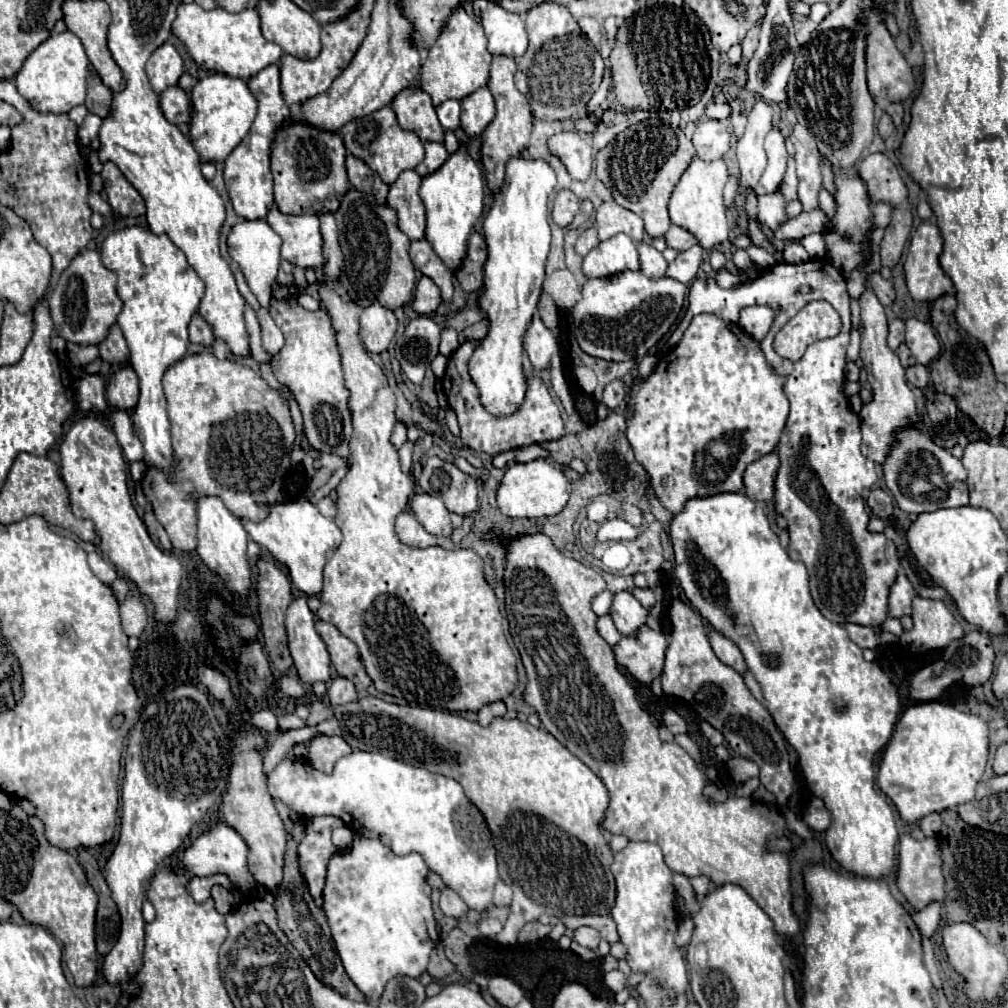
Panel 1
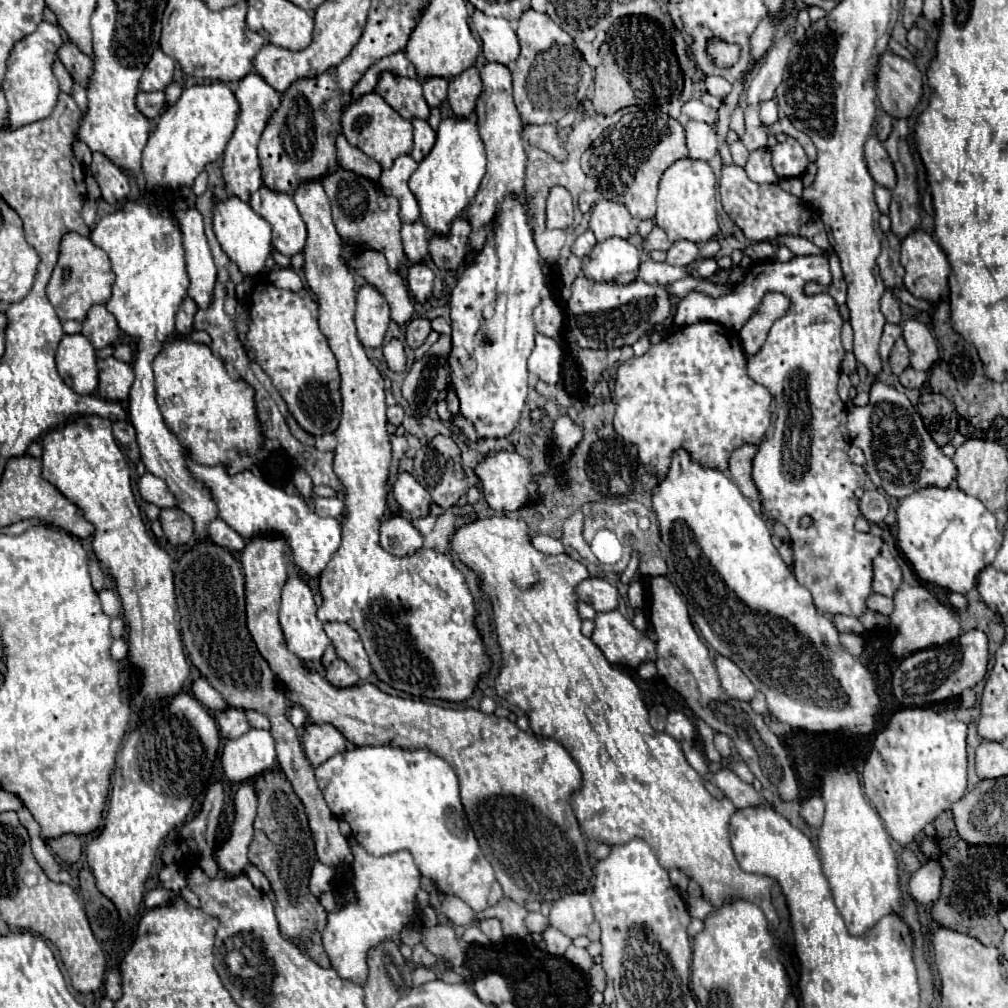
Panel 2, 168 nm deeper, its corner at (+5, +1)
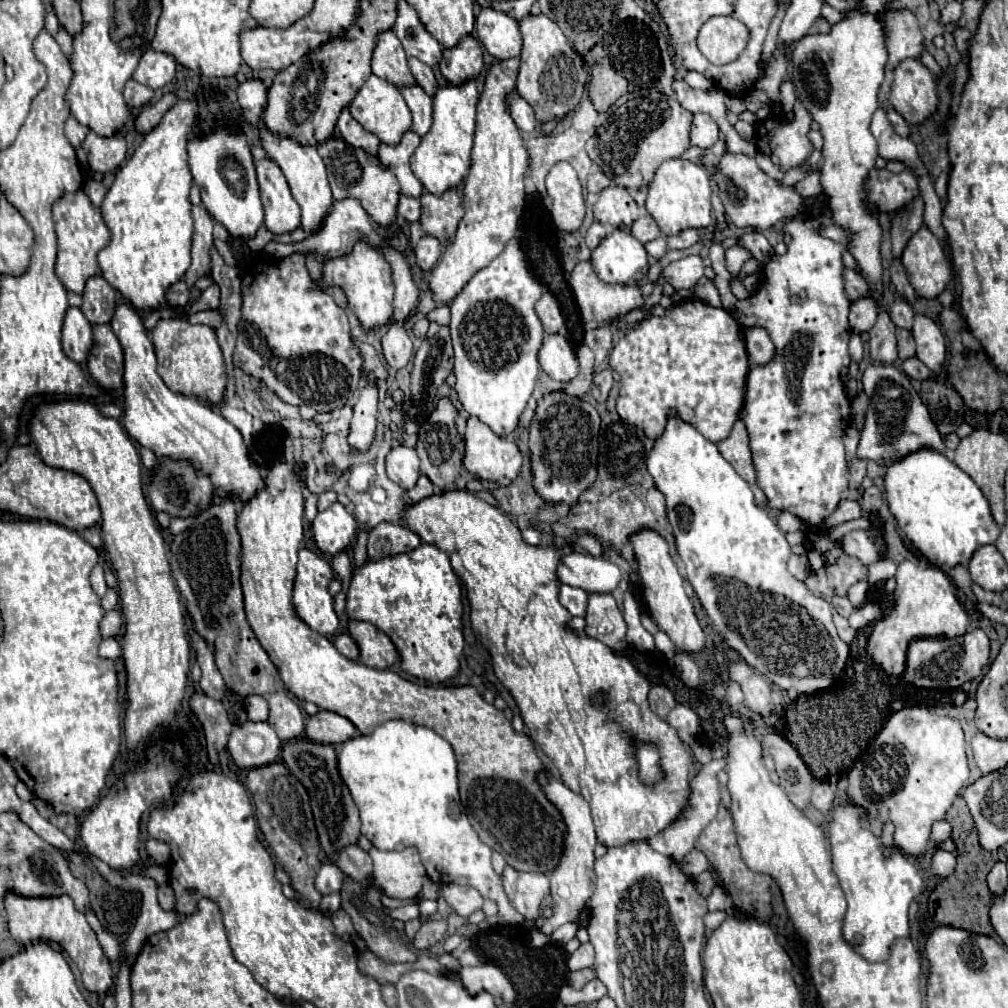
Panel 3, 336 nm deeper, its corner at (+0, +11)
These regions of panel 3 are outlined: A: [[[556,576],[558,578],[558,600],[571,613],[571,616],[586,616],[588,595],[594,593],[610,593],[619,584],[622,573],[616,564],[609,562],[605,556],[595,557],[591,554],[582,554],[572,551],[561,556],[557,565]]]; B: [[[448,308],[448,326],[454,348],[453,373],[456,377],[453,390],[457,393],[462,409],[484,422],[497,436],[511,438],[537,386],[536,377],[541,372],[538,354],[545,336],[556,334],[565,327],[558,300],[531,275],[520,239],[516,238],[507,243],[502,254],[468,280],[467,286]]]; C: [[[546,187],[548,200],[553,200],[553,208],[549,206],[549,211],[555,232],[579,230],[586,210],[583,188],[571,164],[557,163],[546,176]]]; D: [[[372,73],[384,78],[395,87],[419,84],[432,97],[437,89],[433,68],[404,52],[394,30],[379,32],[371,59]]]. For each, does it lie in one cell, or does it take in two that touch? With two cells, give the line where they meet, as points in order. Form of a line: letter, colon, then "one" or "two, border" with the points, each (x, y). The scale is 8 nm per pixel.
A: two, border (558, 583), (562, 582), (574, 587), (580, 587), (588, 594)
B: two, border (545, 290), (533, 307), (545, 335)
C: one
D: two, border (408, 57), (407, 65), (416, 82)

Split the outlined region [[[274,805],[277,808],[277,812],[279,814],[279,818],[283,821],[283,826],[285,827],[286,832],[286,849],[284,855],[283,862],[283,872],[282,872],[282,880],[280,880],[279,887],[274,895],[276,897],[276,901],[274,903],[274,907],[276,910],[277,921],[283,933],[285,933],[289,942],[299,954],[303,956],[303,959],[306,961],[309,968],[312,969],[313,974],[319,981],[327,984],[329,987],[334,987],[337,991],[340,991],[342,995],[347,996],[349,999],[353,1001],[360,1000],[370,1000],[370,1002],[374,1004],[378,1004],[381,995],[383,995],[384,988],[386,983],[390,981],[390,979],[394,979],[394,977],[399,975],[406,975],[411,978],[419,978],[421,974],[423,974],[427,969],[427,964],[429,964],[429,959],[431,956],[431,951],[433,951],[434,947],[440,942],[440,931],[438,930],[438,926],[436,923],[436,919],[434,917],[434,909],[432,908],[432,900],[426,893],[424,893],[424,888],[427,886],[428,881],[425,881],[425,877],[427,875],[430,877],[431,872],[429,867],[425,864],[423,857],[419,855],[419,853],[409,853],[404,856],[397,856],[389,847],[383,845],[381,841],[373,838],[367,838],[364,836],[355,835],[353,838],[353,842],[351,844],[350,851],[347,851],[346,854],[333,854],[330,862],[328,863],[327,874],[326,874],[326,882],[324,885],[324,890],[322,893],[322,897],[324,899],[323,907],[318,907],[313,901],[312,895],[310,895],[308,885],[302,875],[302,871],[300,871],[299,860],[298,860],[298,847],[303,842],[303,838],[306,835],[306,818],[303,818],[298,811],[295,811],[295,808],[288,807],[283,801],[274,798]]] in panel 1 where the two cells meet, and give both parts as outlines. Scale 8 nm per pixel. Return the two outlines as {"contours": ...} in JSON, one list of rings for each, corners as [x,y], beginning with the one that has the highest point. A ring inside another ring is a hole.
{"contours":[[[[274,798],[274,805],[277,808],[279,818],[283,821],[283,826],[286,832],[286,849],[283,862],[282,880],[274,895],[276,901],[274,907],[276,910],[277,921],[283,933],[285,933],[289,942],[299,954],[303,956],[309,968],[319,981],[327,984],[329,987],[334,987],[340,991],[342,995],[347,996],[353,1001],[366,1000],[365,995],[357,989],[349,975],[345,972],[341,958],[336,951],[335,943],[331,936],[329,922],[325,916],[325,911],[322,907],[318,907],[310,895],[308,885],[300,871],[298,860],[298,847],[303,842],[306,835],[306,818],[303,818],[295,808],[288,807],[283,801]]],[[[358,835],[354,836],[350,851],[333,854],[328,863],[322,908],[331,936],[345,972],[366,1000],[374,1004],[378,1004],[390,979],[399,975],[419,978],[427,969],[431,951],[440,942],[432,900],[424,893],[427,875],[430,877],[430,869],[419,853],[397,856],[381,841]]]]}

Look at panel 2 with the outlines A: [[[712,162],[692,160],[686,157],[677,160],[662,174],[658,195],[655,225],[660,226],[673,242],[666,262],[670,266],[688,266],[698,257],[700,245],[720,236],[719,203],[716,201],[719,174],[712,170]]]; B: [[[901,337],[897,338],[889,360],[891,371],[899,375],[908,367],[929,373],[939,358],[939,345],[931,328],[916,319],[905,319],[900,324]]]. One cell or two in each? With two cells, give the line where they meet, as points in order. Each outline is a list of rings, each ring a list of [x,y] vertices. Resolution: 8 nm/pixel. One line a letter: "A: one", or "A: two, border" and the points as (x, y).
A: two, border (673, 242), (688, 239), (700, 244)
B: two, border (901, 337), (908, 351), (910, 366)

